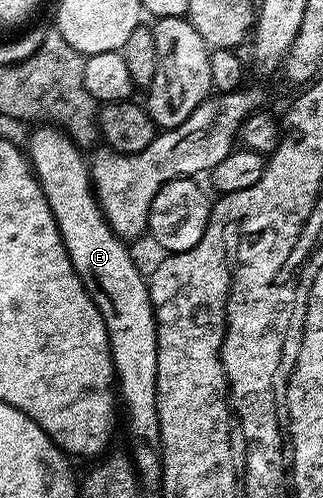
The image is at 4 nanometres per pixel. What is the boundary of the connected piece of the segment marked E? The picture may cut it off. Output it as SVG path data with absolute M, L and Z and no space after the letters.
M56 127L34 129L28 140L26 155L52 216L56 219L74 270L80 275L80 280L104 319L108 345L112 348L112 366L118 381L118 394L128 403L128 420L132 423L132 432L142 443L155 445L160 438L156 409L157 319L152 313L148 280L132 260L129 245L104 215L94 191L89 161L84 161L83 154L76 149L72 141L75 139L63 127Z

